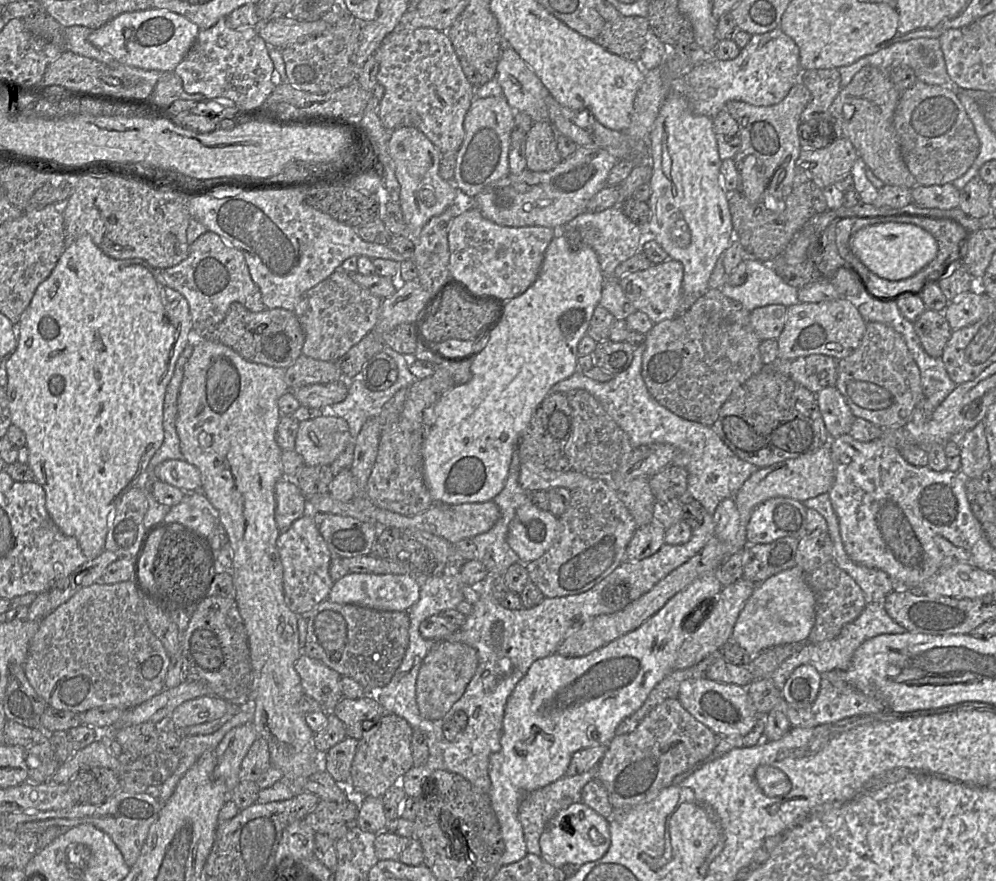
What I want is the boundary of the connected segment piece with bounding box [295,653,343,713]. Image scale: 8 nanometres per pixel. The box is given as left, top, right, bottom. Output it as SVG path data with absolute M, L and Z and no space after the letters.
M302 653L295 663L303 692L331 712L343 698L341 675L322 662Z

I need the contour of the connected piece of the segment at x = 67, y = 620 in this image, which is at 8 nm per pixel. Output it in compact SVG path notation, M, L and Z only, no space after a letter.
M130 580L115 584L94 583L75 593L68 601L60 605L50 614L45 615L41 620L39 629L31 641L28 656L24 664L25 674L36 693L48 704L57 710L68 710L75 713L83 713L87 710L100 706L111 705L122 710L134 708L156 694L164 688L165 678L170 664L170 656L162 642L151 631L145 615L144 601L138 593L134 583Z

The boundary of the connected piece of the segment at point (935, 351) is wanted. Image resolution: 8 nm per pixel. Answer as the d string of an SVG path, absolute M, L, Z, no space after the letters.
M926 309L913 324L924 351L933 358L942 358L952 335L944 314Z

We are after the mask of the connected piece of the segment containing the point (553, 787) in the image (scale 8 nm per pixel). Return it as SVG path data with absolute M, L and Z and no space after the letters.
M595 766L583 774L562 777L548 786L527 794L519 806L518 816L523 827L528 853L541 856L539 840L547 822L559 811L568 808L574 803L582 802L584 786L591 780L597 779L598 772L599 766Z

